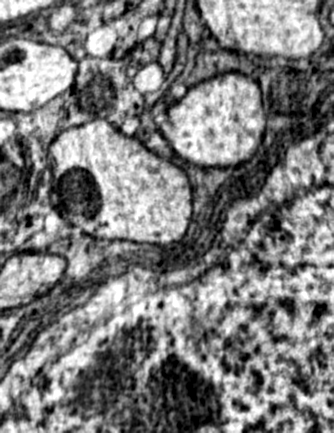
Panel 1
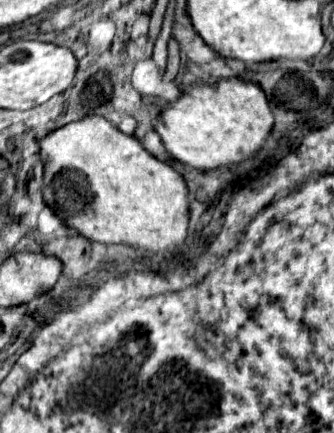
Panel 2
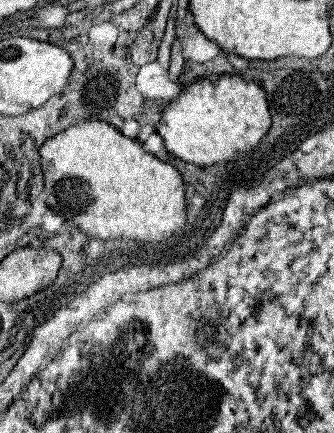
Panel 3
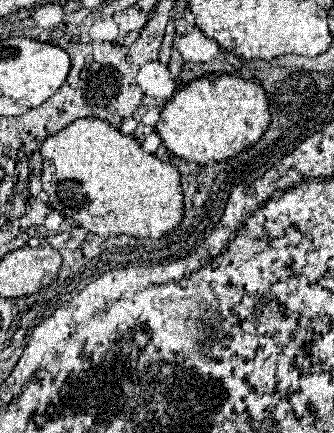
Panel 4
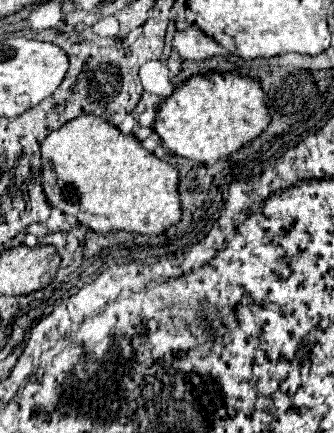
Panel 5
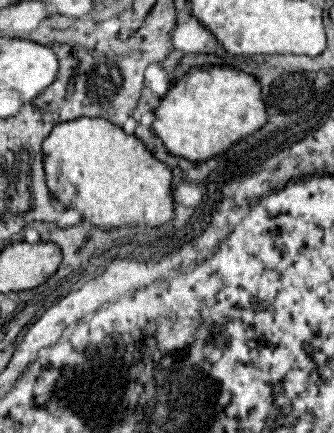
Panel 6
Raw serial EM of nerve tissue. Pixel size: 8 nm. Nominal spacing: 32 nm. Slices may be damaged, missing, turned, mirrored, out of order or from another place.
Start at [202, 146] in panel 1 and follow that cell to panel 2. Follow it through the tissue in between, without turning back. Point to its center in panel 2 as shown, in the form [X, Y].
[228, 121]

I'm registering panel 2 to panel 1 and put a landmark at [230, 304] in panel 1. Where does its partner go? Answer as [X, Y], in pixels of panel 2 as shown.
[227, 306]

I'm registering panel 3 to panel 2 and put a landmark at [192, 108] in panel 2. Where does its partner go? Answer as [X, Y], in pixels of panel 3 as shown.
[193, 107]

